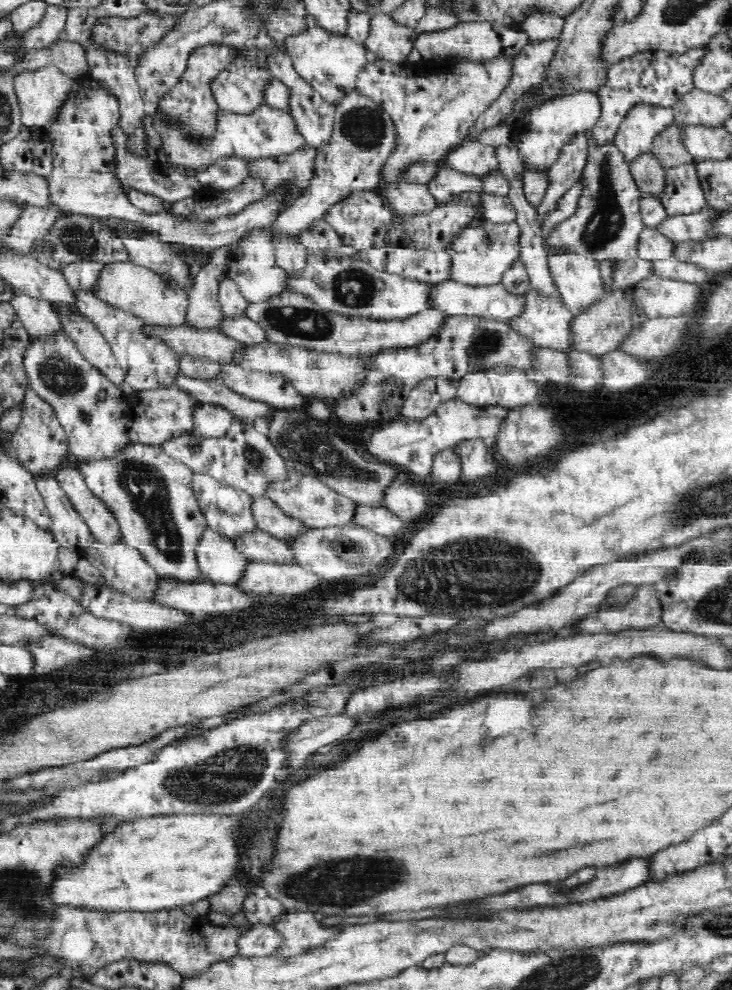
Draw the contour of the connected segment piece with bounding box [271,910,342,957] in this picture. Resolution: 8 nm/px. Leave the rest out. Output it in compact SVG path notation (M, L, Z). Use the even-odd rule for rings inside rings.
M292 910L272 920L272 925L282 931L284 944L273 956L295 955L304 949L323 943L341 931L341 925L322 926L320 917L308 911Z

